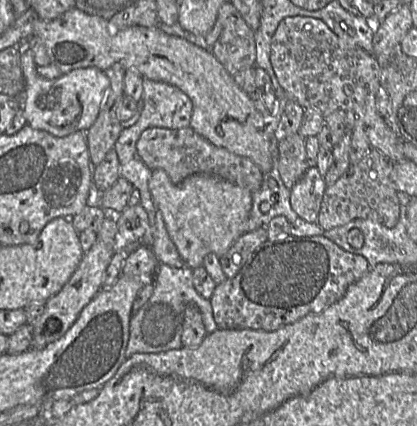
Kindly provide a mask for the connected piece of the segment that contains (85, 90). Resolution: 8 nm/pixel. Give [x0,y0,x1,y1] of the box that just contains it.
[20,48,110,137]

